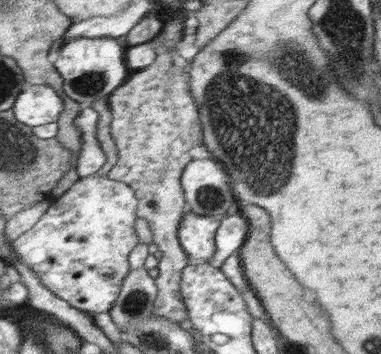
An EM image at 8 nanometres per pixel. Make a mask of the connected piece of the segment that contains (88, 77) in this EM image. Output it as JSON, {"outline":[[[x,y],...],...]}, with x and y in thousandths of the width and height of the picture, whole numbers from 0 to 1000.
{"outline":[[[199,107],[168,116],[157,158],[144,178],[155,209],[171,223],[171,254],[189,277],[220,299],[241,302],[249,288],[286,277],[346,215],[333,175],[333,144],[323,110],[294,107]]]}

